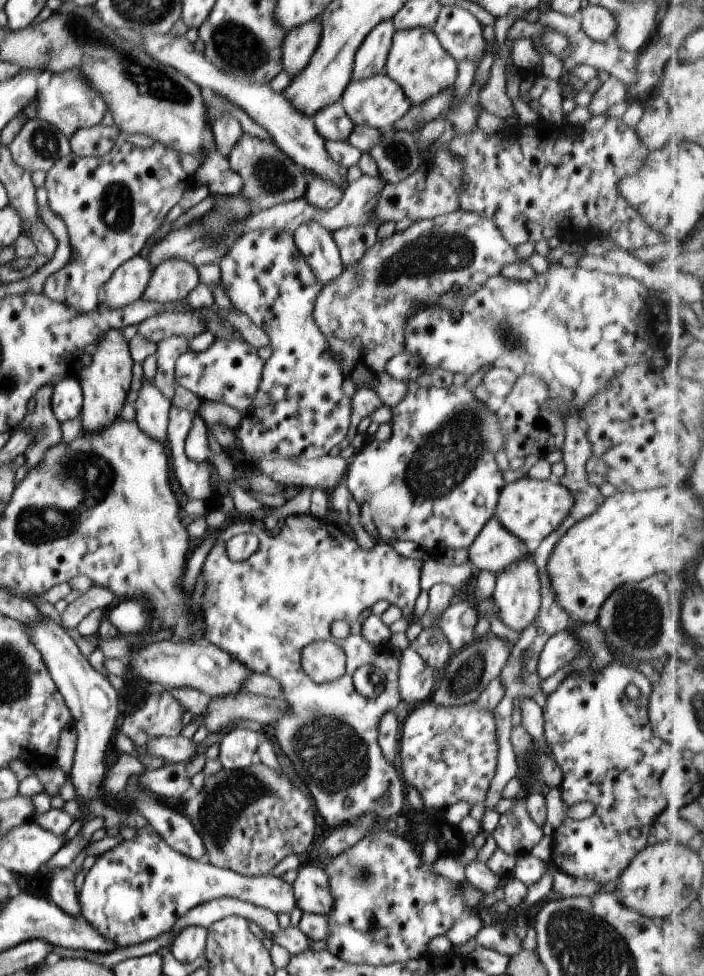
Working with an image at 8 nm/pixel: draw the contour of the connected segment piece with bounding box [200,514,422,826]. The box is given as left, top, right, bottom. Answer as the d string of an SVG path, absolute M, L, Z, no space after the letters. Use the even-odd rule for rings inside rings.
M291 515L285 518L283 521L283 526L279 528L276 537L271 537L269 532L267 532L263 526L261 526L259 521L250 520L247 522L237 522L231 523L225 529L219 532L218 539L216 543L211 547L211 550L206 555L203 561L203 570L200 573L203 577L204 589L201 598L201 620L204 626L204 636L203 638L221 648L226 653L229 653L235 660L238 660L242 665L245 665L251 673L269 675L271 678L277 679L282 686L282 698L288 702L290 706L288 710L279 717L273 728L273 736L275 736L275 742L277 746L283 750L283 754L291 760L295 772L299 774L299 778L303 780L303 784L309 788L309 794L313 798L313 805L315 805L315 810L317 814L323 818L323 822L327 826L339 826L339 824L346 825L353 819L356 819L361 815L371 815L373 814L375 818L387 819L389 816L395 816L400 814L401 806L403 806L403 797L405 795L405 785L401 783L401 778L397 779L397 772L393 765L387 761L379 746L377 745L377 724L383 713L387 710L393 710L397 706L397 702L400 701L400 696L398 695L398 659L395 655L391 654L389 650L385 650L383 646L375 646L369 644L360 633L360 626L362 622L359 622L359 614L367 608L371 608L377 600L387 600L390 605L396 606L404 618L409 618L413 610L413 604L417 594L419 594L419 575L422 561L416 559L405 558L397 554L397 552L391 547L391 544L377 543L374 544L373 548L369 552L361 550L359 546L355 543L354 538L349 540L346 537L345 532L335 523L325 522L321 519L313 518L311 515ZM251 533L258 538L258 545L255 552L239 562L239 564L233 564L227 556L225 556L224 542L229 540L238 534ZM333 620L348 620L350 625L349 635L343 640L334 640L338 647L342 648L344 652L344 660L346 662L345 674L340 676L338 679L332 680L328 683L315 684L302 670L300 665L300 654L304 646L315 641L331 641L333 640L331 634L329 633L329 626ZM363 664L371 664L375 668L379 668L383 672L385 677L385 684L383 691L375 698L363 698L363 693L355 691L353 685L351 684L351 675L359 666ZM383 794L387 795L387 799L383 800L381 796ZM343 798L351 798L351 806L349 808L343 808L341 802Z

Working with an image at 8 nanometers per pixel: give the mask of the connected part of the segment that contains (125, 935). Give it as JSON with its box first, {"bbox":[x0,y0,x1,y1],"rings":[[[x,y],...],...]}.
{"bbox":[78,824,296,949],"rings":[[[146,824],[138,830],[132,840],[122,842],[101,853],[94,864],[85,872],[83,886],[78,893],[80,916],[103,938],[110,940],[115,949],[127,947],[157,938],[169,932],[172,924],[195,905],[221,897],[233,897],[277,913],[290,913],[296,906],[292,886],[281,877],[271,873],[256,877],[239,875],[229,869],[210,865],[207,860],[193,860],[171,850],[167,843]]]}

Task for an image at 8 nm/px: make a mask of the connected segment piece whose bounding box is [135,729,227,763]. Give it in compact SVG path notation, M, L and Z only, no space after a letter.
M223 729L210 732L200 743L181 735L173 738L157 737L151 739L143 749L135 750L142 756L152 754L164 758L168 763L182 763L201 755L211 744L219 744L225 734Z

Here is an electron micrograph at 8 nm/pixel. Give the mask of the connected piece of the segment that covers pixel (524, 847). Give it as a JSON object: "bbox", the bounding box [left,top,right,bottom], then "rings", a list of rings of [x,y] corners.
{"bbox":[492,794,542,856],"rings":[[[521,794],[515,797],[517,800],[506,812],[499,815],[498,823],[492,832],[496,848],[501,849],[505,854],[517,856],[529,852],[533,846],[541,840],[542,827],[537,826],[527,814],[524,797]]]}

